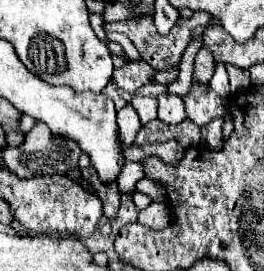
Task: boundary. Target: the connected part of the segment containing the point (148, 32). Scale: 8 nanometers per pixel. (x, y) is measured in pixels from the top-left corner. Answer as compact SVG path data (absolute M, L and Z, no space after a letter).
M145 16L139 20L123 20L105 24L105 30L117 30L129 36L129 40L139 50L141 58L151 64L155 70L169 70L179 66L185 48L189 46L191 38L171 38L157 34L153 24L153 16Z

